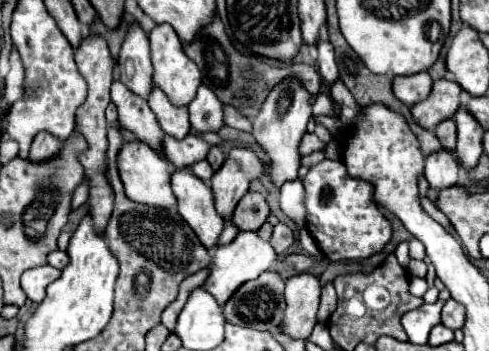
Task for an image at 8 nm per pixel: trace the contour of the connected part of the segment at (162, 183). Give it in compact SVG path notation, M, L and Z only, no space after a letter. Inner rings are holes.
M126 141L122 149L118 151L118 173L126 191L126 197L134 203L162 207L162 209L174 209L176 199L170 187L170 165L156 155L154 149L150 149L142 141Z

